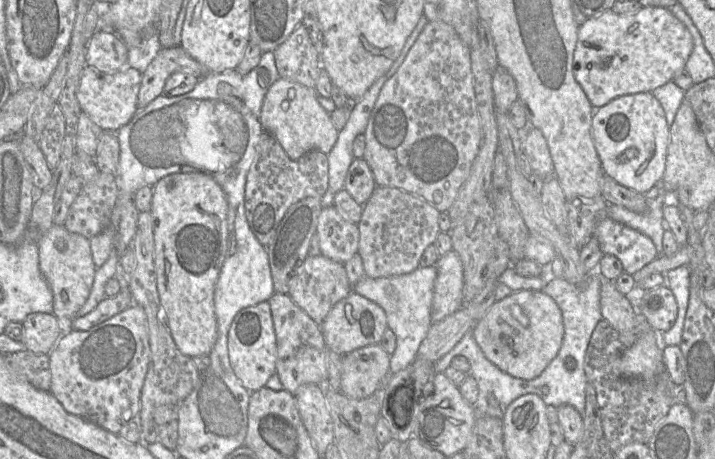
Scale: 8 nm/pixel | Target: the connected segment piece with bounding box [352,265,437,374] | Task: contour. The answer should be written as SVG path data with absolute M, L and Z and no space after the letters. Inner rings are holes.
M418 267L411 273L381 278L362 277L352 291L375 302L385 312L388 328L396 336L396 349L390 356L390 373L405 369L415 359L421 342L432 325L431 308L437 267Z

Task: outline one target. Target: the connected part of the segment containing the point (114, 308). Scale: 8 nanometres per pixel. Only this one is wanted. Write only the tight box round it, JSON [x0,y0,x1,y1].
[71,289,134,330]

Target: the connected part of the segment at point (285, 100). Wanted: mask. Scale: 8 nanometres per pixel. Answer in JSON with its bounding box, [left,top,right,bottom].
[260,77,338,160]

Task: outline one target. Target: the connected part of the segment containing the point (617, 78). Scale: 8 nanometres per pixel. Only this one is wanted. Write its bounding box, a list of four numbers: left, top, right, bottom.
[573,6,693,108]

